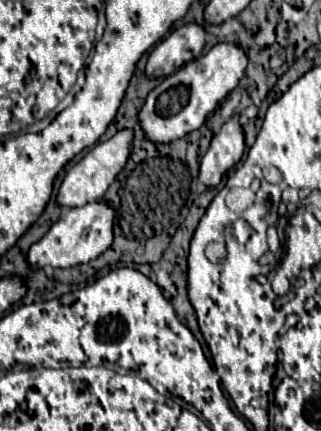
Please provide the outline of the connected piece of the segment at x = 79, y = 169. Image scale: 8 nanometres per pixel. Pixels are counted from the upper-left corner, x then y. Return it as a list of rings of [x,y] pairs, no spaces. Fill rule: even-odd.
[[[123,128],[119,130],[113,138],[105,140],[105,142],[99,142],[93,150],[89,150],[81,162],[77,162],[67,174],[65,174],[65,180],[61,184],[61,190],[59,190],[59,204],[61,206],[69,206],[69,208],[75,208],[75,206],[81,206],[81,204],[87,204],[87,202],[93,202],[93,200],[99,200],[109,184],[117,178],[117,174],[125,168],[129,156],[131,156],[131,142],[133,142],[133,130],[131,128]]]

